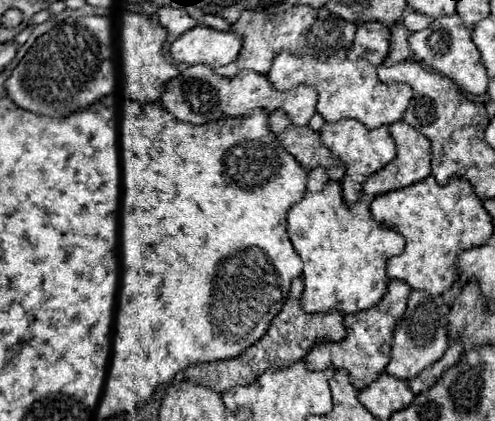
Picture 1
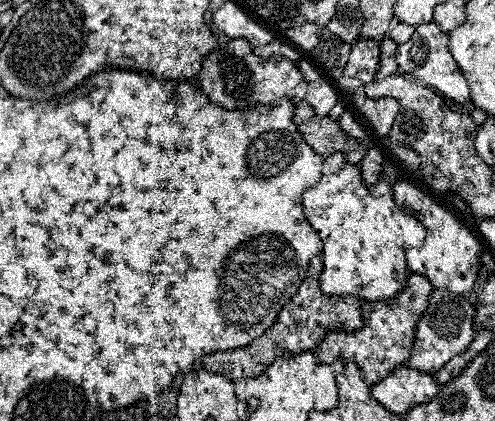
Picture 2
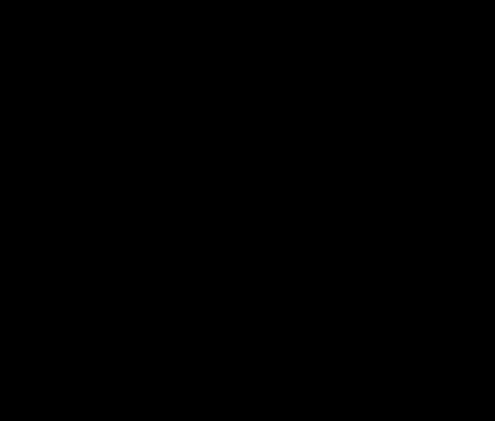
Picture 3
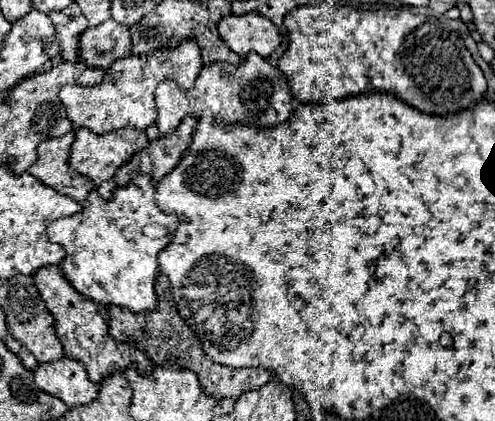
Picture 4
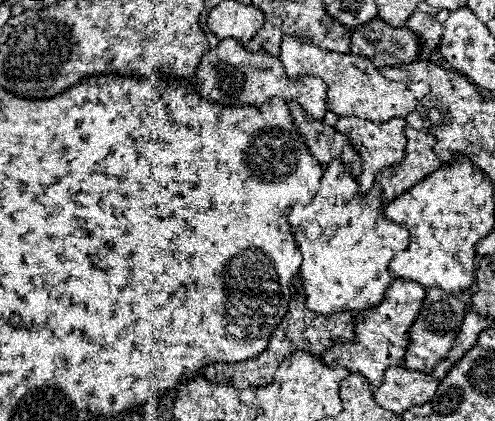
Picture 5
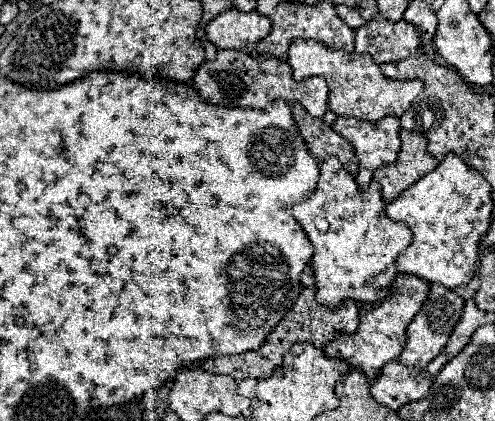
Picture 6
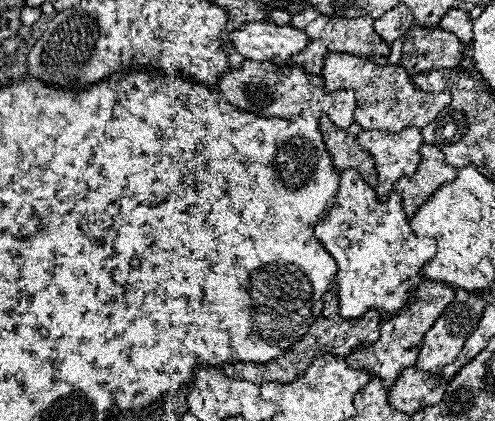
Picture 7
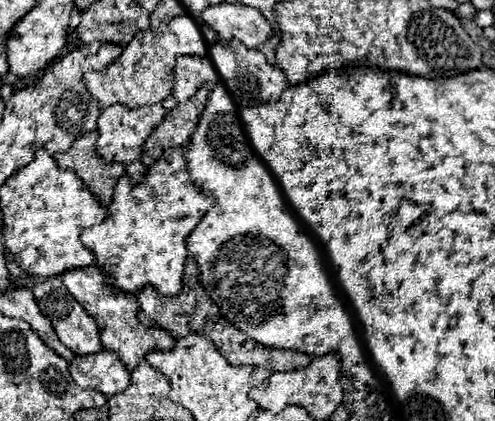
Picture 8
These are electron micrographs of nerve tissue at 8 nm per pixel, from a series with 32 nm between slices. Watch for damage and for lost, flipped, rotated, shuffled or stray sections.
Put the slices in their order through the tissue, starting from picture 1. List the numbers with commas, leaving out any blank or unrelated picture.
1, 2, 4, 5, 6, 7, 8

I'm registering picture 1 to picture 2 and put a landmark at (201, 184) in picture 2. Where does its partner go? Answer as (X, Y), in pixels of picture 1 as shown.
(182, 186)

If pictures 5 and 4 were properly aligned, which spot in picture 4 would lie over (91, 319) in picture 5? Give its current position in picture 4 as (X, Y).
(375, 330)

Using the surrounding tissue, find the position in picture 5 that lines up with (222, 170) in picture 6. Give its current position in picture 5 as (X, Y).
(219, 172)

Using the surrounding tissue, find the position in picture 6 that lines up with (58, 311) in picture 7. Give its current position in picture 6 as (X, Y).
(33, 298)

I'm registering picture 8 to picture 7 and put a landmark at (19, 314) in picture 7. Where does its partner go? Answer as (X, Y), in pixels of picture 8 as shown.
(479, 303)

